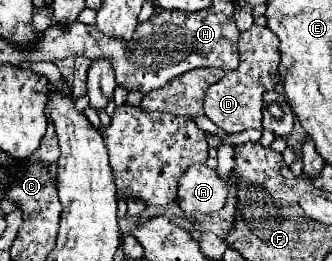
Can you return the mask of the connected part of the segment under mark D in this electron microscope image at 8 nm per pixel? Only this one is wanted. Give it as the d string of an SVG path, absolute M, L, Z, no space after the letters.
M254 25L252 29L240 33L238 51L240 51L238 69L226 73L224 79L214 83L214 87L210 87L204 97L204 115L218 127L222 127L226 133L240 133L248 127L262 129L262 95L264 91L274 89L276 83L280 81L278 39L268 27Z

